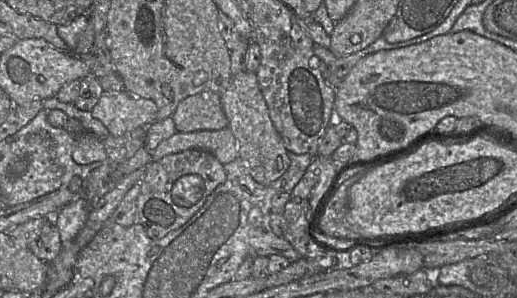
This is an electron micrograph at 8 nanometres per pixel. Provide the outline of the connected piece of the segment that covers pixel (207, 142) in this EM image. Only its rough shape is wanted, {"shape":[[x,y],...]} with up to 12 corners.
{"shape":[[229,128],[177,131],[151,152],[152,161],[192,149],[223,165],[238,157]]}

